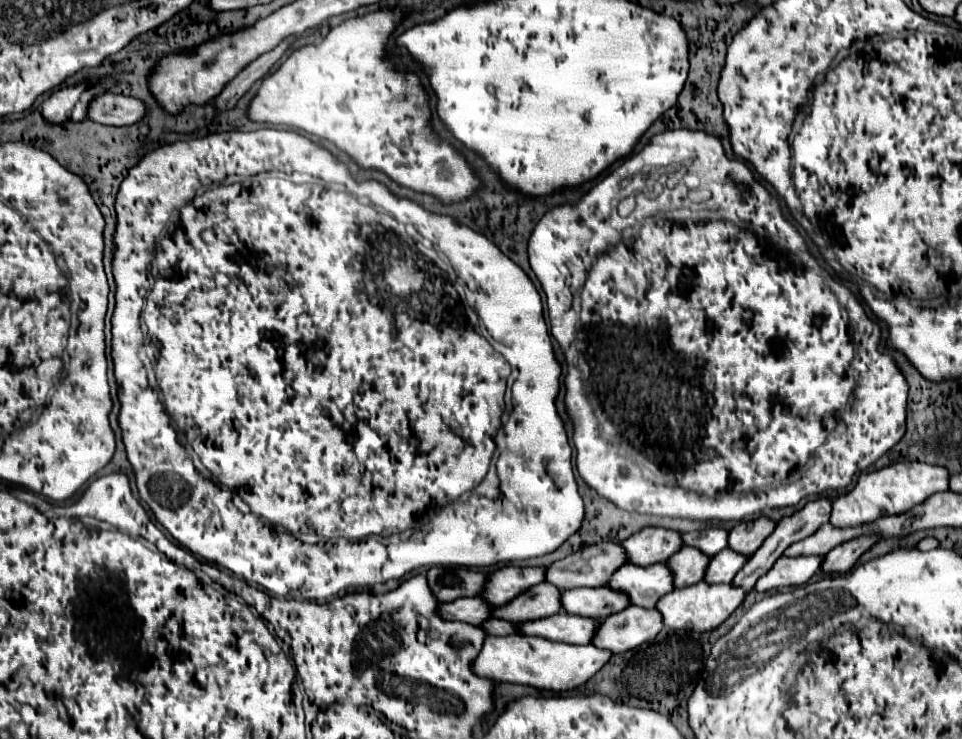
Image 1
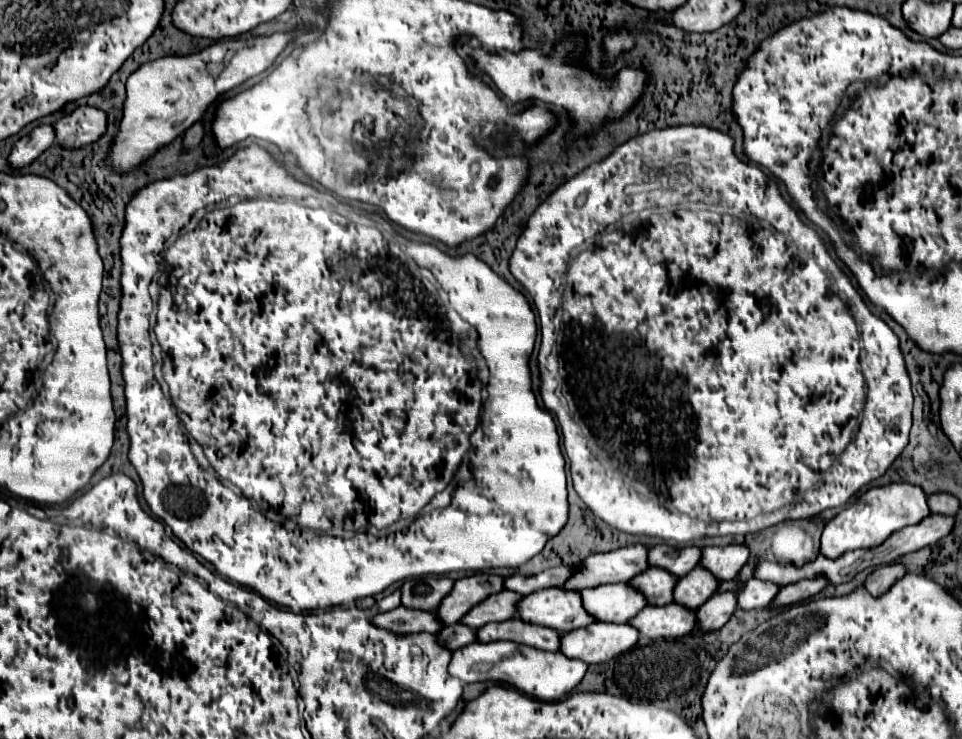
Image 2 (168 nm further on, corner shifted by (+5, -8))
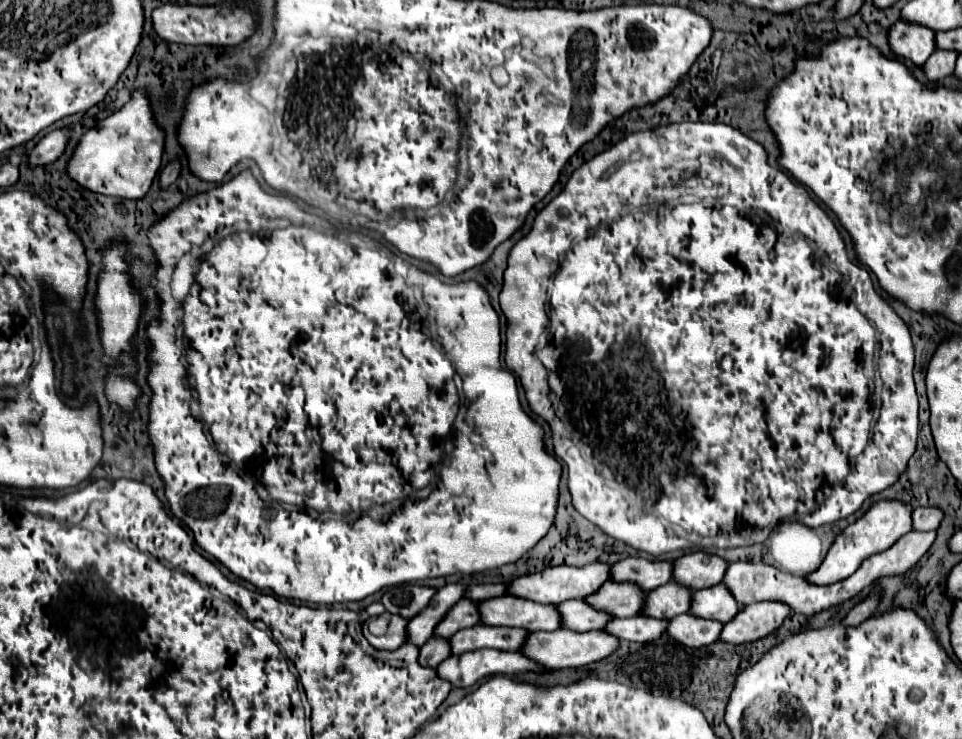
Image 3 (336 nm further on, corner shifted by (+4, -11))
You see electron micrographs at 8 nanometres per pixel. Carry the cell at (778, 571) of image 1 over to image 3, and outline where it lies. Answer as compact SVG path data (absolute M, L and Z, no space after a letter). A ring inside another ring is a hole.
M721 584L691 594L691 616L709 618L725 624L735 616L737 610L741 608L737 608L737 602L733 600L733 596L729 596L729 592L725 592L725 588L721 588Z

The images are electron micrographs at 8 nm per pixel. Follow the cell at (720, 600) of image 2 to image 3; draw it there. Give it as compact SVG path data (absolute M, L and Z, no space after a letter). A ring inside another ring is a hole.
M689 614L675 616L673 620L667 622L669 636L673 636L673 640L689 648L713 644L721 634L721 628L723 624L717 624L717 620L693 620L693 616Z

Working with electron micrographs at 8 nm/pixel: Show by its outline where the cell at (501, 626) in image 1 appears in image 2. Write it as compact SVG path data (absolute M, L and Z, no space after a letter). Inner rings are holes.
M456 623L456 625L446 625L446 627L440 631L438 637L440 637L440 641L442 641L448 649L456 651L456 649L460 649L460 647L464 647L464 645L474 643L474 641L476 641L476 631L470 629L468 625L464 625L464 623Z

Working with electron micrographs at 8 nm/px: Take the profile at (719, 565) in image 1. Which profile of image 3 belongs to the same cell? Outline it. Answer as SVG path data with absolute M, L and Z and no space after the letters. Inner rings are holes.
M667 582L661 588L645 594L639 614L659 620L671 620L673 616L689 612L689 596L691 592L687 588L679 588L679 584Z

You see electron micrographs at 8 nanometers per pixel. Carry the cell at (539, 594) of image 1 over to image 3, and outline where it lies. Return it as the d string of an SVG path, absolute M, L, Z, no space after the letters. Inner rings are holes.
M459 600L459 602L443 616L441 624L435 626L433 636L449 640L457 630L471 628L471 626L475 626L477 622L479 622L479 616L477 616L477 602Z

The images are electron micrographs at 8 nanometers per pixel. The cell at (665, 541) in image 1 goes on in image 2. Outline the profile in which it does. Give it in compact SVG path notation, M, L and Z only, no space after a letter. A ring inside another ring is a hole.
M634 543L608 553L596 553L584 559L584 573L580 573L572 585L566 585L566 589L582 591L584 587L602 583L628 583L648 569L648 553L650 547L642 543Z

